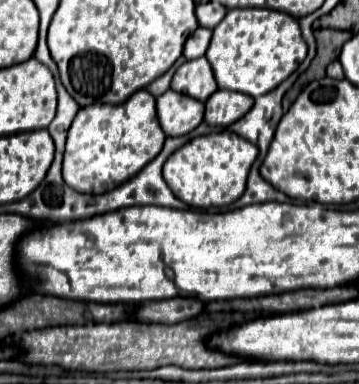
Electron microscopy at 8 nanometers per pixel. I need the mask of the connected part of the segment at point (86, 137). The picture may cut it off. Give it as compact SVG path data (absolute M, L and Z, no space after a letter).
M146 89L122 105L88 105L78 111L68 129L62 177L74 191L108 193L148 165L160 153L164 139L156 117L156 99Z

